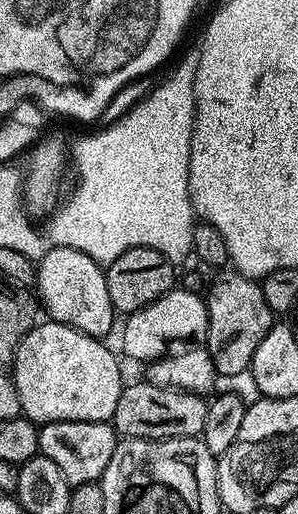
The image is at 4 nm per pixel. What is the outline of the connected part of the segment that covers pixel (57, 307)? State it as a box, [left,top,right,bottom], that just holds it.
[36,247,116,340]

